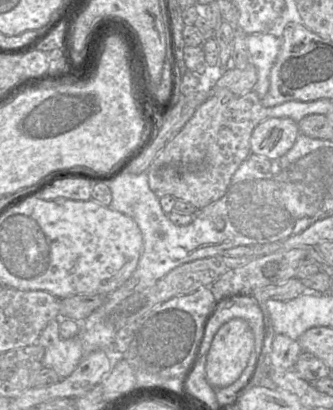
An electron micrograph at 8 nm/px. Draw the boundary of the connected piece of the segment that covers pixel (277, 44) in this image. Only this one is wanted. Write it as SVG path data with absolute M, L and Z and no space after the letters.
M270 32L249 34L246 37L246 45L250 63L255 66L258 75L254 91L263 98L270 88L270 71L280 52L282 37Z

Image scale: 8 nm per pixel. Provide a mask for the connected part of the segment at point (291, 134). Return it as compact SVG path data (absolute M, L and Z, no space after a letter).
M267 118L253 130L251 152L275 160L293 147L299 134L299 125L293 119Z

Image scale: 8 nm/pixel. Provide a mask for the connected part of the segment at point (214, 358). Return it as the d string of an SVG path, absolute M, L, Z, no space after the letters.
M234 318L216 332L207 353L206 380L213 388L232 385L248 365L254 347L254 334L249 323Z

